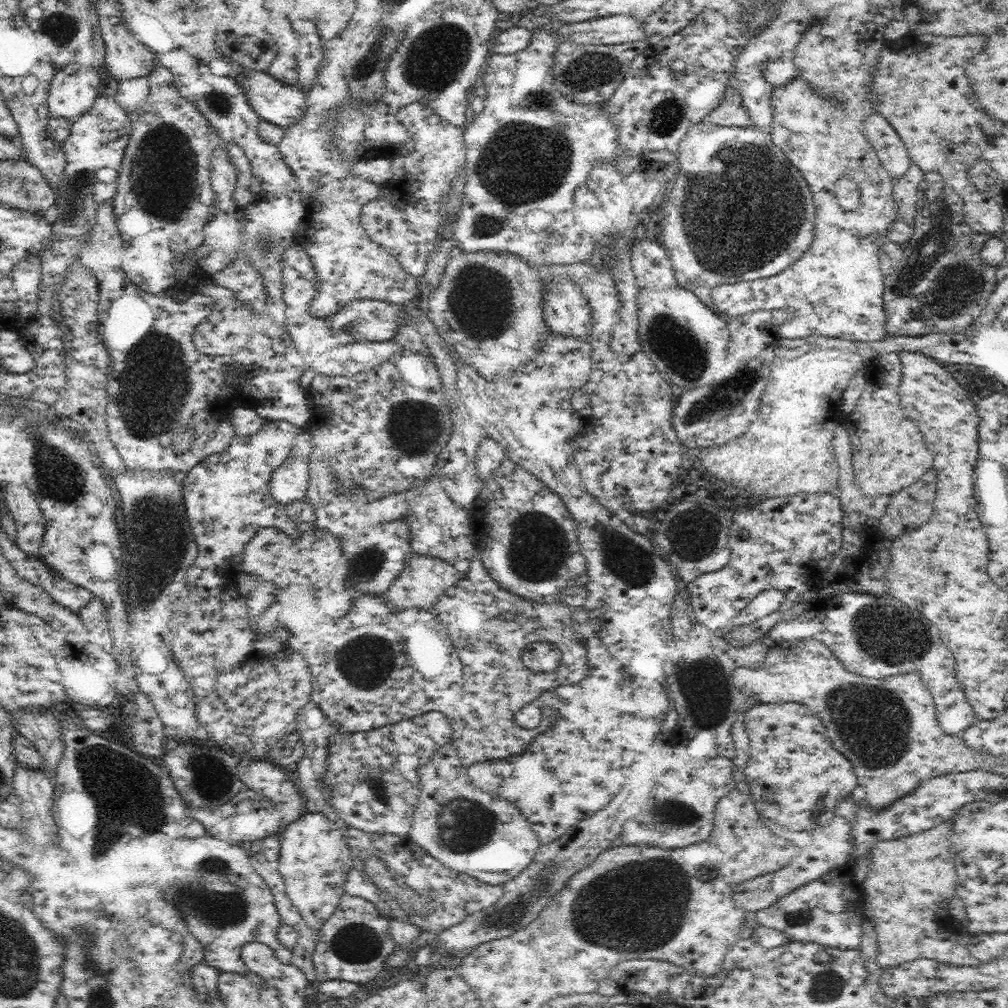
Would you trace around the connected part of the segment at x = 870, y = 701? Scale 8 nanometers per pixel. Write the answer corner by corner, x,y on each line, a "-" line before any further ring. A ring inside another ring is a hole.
806,639
776,644
766,656
764,664
745,676
749,680
744,684
746,693
756,695
761,703
801,703
817,716
822,734
852,763
858,779
858,794
873,810
892,806
896,800
910,794
929,778
977,770
990,764
980,752
964,745
960,735
948,735
940,729
936,705
920,672
905,672
887,679
856,675
845,670
824,643

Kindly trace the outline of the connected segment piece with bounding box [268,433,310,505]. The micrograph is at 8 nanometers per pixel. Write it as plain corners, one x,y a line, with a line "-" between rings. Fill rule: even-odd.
304,433
297,437
296,444
281,466
274,472
268,490
274,500
280,504
287,505
292,502
298,502
306,499
306,492
309,485
310,462
307,459
306,451
309,450
309,444
302,440

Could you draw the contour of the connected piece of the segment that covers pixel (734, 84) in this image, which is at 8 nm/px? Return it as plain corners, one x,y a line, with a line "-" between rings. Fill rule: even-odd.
735,75
728,78
727,89
720,104
701,122
729,127
752,126
750,118
747,118
746,109
742,106
741,91

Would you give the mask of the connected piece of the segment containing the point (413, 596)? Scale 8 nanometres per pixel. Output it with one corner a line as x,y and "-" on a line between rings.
414,554
410,562
404,566
404,570
400,571
400,574
384,594
386,599
394,605
396,611
403,611
412,607
429,609
441,594
444,594
446,590
452,587
456,587
460,580
464,580
464,575
445,560
432,555

